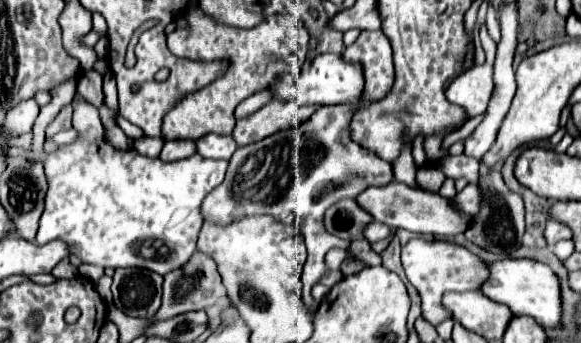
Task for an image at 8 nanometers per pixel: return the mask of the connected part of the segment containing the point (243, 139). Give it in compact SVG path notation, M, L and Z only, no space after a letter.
M271 101L265 107L261 107L259 111L243 117L237 121L235 129L233 129L233 137L237 141L237 145L249 145L255 141L261 141L277 131L283 129L291 129L295 125L299 125L301 121L307 121L315 111L319 109L319 105L295 105L295 101Z

